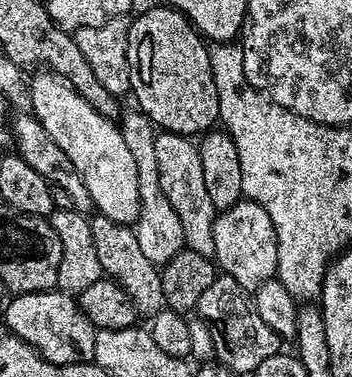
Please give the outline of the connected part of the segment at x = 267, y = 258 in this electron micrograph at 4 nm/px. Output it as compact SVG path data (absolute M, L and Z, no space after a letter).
M242 199L230 209L222 209L215 219L215 251L212 260L224 276L235 279L239 287L254 291L261 284L276 278L279 263L279 247L271 215L259 207L259 203Z

